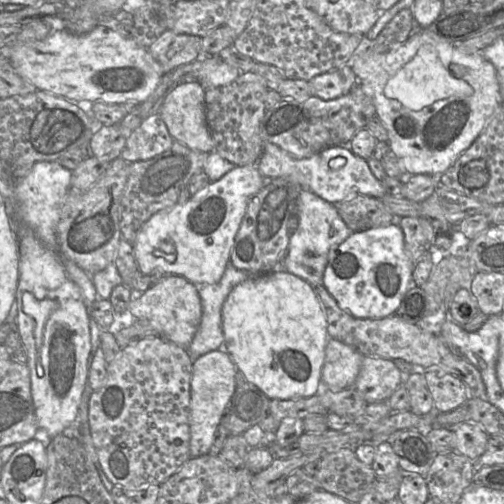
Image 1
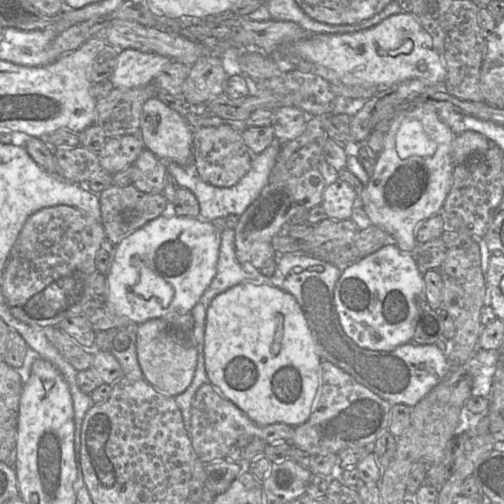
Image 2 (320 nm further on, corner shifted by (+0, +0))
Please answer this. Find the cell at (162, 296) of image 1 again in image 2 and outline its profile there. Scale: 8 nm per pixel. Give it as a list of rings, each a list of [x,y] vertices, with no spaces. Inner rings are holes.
[[[154,318],[137,327],[137,357],[144,379],[165,396],[176,397],[190,385],[197,365],[198,352],[193,344],[192,332],[183,333],[172,328],[167,318]]]

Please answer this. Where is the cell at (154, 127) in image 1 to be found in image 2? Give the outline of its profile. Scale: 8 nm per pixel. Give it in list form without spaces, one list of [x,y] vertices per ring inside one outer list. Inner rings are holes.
[[[144,148],[133,166],[135,169],[133,185],[139,191],[149,194],[163,194],[168,172],[166,161]]]

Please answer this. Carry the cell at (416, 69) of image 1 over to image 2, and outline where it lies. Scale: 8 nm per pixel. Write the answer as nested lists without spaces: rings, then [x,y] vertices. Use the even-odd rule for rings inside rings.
[[[421,104],[395,116],[385,134],[385,145],[377,157],[374,171],[362,191],[363,216],[373,225],[382,228],[402,252],[412,252],[417,242],[415,228],[425,219],[439,214],[450,191],[454,164],[451,158],[455,134],[440,119],[429,104]]]

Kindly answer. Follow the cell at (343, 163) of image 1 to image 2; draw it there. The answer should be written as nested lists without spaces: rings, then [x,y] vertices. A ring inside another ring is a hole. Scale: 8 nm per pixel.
[[[333,177],[323,191],[321,205],[328,218],[344,220],[352,217],[355,199],[354,188],[338,177]]]

